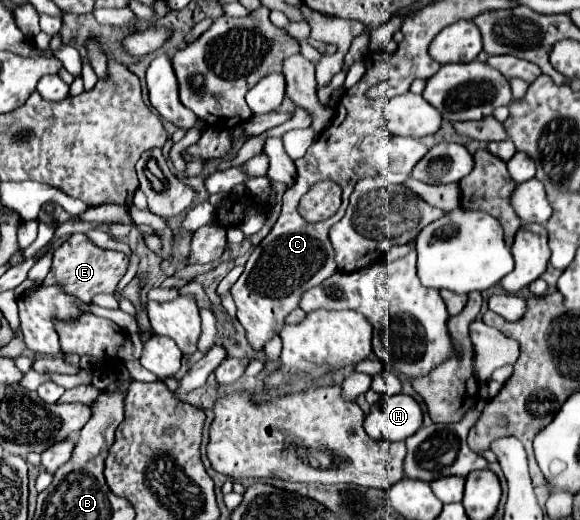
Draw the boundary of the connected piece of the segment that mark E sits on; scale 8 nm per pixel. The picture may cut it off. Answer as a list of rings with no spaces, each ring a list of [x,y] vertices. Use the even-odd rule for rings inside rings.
[[[73,234],[69,240],[59,244],[53,250],[53,264],[43,284],[61,284],[75,296],[79,296],[83,302],[91,302],[95,294],[113,294],[117,282],[127,270],[127,256],[119,254],[115,250],[103,250],[95,246],[85,234]]]

